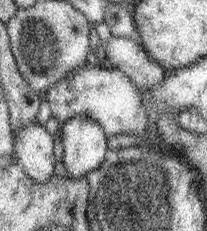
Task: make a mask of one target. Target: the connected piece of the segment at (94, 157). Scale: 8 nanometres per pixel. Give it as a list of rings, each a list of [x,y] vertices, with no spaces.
[[[77,115],[59,127],[58,135],[62,138],[62,160],[69,177],[86,177],[106,160],[108,136],[95,119]]]

